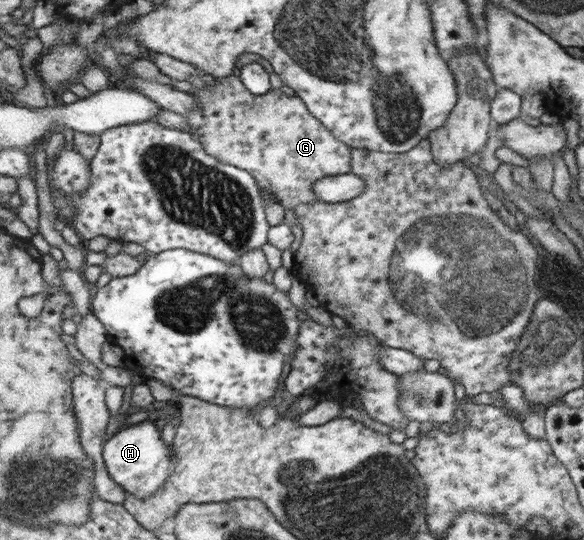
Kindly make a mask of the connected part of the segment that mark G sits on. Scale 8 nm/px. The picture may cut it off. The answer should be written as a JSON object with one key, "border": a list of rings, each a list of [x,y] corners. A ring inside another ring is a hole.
{"border":[[[234,74],[233,76],[224,76],[221,79],[215,78],[215,80],[218,83],[214,86],[205,84],[203,89],[194,88],[194,94],[191,96],[194,98],[197,105],[195,110],[192,110],[192,112],[186,114],[185,116],[188,120],[188,132],[200,141],[206,153],[216,157],[218,161],[233,165],[235,168],[245,169],[248,173],[250,173],[255,178],[256,184],[260,188],[261,198],[265,198],[265,196],[267,196],[269,200],[273,200],[275,204],[279,204],[283,210],[295,211],[297,208],[302,208],[302,206],[306,206],[307,204],[317,203],[314,185],[321,179],[350,172],[352,149],[344,142],[337,141],[336,137],[334,137],[332,133],[330,133],[328,129],[325,128],[324,125],[308,111],[304,101],[300,97],[297,97],[295,94],[289,97],[282,93],[279,89],[272,88],[270,88],[266,93],[260,95],[251,93],[244,87],[244,83],[240,80],[240,77],[237,74]]]}

